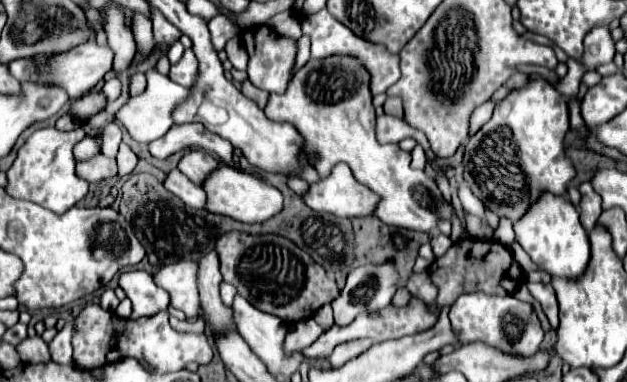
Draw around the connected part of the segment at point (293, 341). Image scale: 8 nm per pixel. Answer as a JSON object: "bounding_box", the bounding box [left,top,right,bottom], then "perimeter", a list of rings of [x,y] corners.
{"bounding_box":[284,318,326,350],"perimeter":[[[314,318],[302,320],[302,322],[298,322],[298,328],[294,332],[288,332],[284,348],[288,348],[288,350],[304,350],[306,346],[310,346],[324,332],[326,332],[326,328],[316,324]]]}

